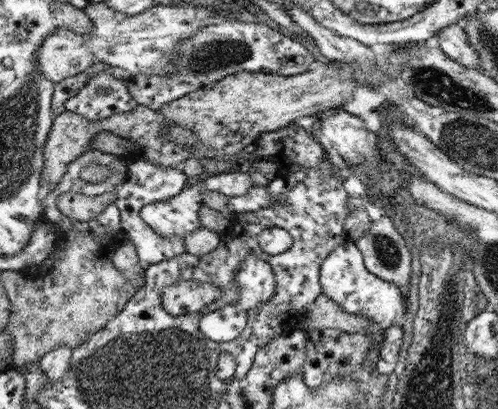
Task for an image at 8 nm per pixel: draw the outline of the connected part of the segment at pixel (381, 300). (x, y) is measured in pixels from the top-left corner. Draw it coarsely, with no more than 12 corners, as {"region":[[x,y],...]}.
{"region":[[353,241],[321,264],[321,293],[370,320],[377,370],[384,332],[406,314],[404,291],[368,272]]}

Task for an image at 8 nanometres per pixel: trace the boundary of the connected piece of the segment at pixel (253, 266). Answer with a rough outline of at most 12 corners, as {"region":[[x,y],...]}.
{"region":[[248,254],[235,274],[242,308],[263,307],[276,288],[266,260]]}

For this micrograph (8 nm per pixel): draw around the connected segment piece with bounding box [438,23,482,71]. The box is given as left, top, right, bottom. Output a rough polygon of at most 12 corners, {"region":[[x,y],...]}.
{"region":[[462,24],[439,30],[440,48],[468,70],[482,71]]}

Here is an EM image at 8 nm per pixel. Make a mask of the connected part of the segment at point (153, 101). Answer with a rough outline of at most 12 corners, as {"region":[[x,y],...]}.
{"region":[[259,20],[214,21],[185,38],[164,76],[104,62],[55,84],[53,116],[101,71],[160,109],[229,74],[302,74],[316,61]]}

